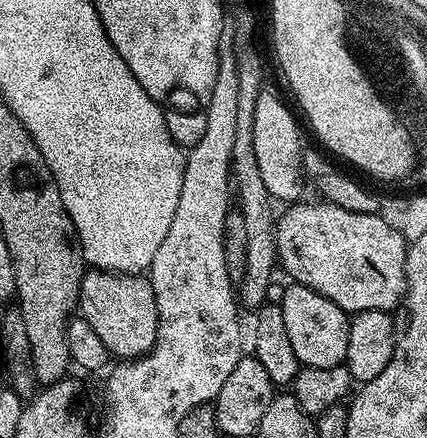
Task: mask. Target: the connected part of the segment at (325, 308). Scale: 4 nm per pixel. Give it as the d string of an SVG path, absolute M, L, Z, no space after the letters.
M297 282L286 286L280 308L286 324L286 334L290 336L290 345L294 348L294 357L298 357L301 365L330 369L344 363L346 345L350 342L349 312L334 305L330 297L322 297L322 293L314 293L314 289L303 287Z

